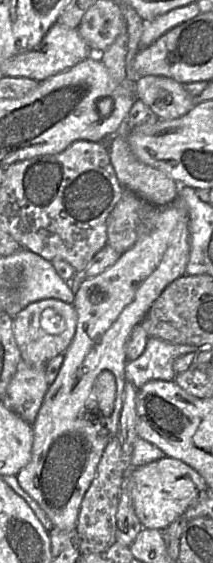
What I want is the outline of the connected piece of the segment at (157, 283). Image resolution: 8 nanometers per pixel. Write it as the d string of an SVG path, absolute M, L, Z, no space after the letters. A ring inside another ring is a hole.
M177 196L171 204L161 209L155 227L148 234L140 238L104 272L81 280L75 292L73 303L77 313L75 335L64 352L60 371L55 381L49 385L36 420L32 424L34 440L31 459L16 475L20 487L44 510L55 529L70 531L76 528L83 497L96 475L104 449L117 434L127 365L126 339L133 327L141 323L162 291L185 274L189 254L188 210L184 201ZM104 370L113 374L116 385L114 406L108 417L104 416L93 392L94 382Z

